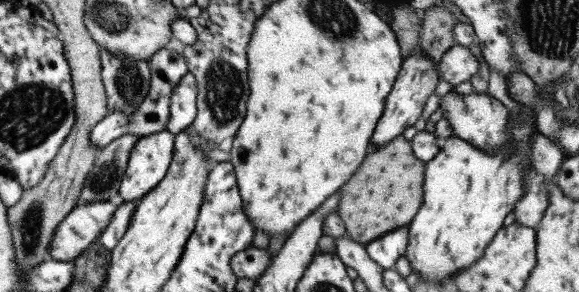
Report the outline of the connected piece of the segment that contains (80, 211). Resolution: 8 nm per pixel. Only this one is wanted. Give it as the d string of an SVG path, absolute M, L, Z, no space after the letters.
M84 202L75 205L65 218L55 227L53 236L49 241L47 250L51 260L72 261L94 238L100 236L108 225L116 206L105 202Z

